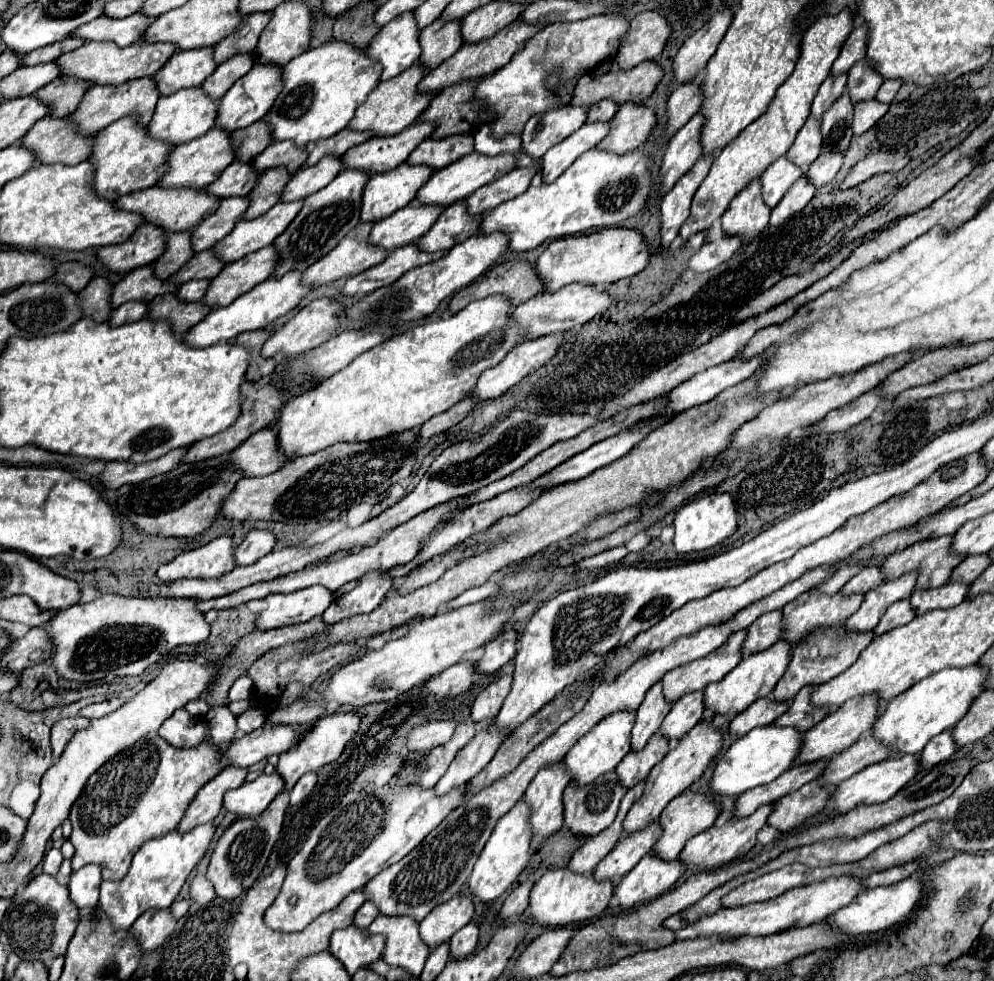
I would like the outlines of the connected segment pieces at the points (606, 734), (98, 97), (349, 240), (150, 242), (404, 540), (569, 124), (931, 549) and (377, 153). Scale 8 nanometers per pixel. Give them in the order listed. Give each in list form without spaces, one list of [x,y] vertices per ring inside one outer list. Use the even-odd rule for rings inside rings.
[[[622,710],[612,712],[610,716],[604,716],[586,736],[582,736],[572,746],[572,750],[564,758],[564,764],[572,774],[572,780],[584,786],[596,780],[598,776],[614,770],[620,764],[620,760],[630,752],[630,730],[634,726],[634,716],[636,716],[634,712],[622,712]]]
[[[142,78],[142,80],[128,80],[126,84],[120,86],[92,86],[82,104],[78,106],[78,110],[74,114],[70,114],[70,118],[78,124],[78,130],[86,136],[100,132],[102,128],[106,128],[108,124],[120,120],[126,114],[138,114],[140,116],[140,124],[148,124],[150,116],[154,114],[154,104],[158,102],[160,92],[154,84],[154,78]]]
[[[360,222],[354,232],[346,236],[346,240],[340,240],[336,248],[318,260],[318,264],[312,264],[312,268],[304,272],[302,280],[306,280],[306,284],[320,286],[330,280],[354,276],[370,266],[380,264],[388,252],[368,244],[368,234],[374,224],[376,222]]]
[[[144,222],[136,232],[122,244],[98,248],[98,258],[112,272],[130,272],[138,266],[152,264],[166,250],[166,232],[164,228]]]
[[[454,500],[450,504],[440,504],[436,508],[430,508],[428,512],[422,512],[418,516],[414,516],[412,520],[396,526],[394,530],[386,532],[386,536],[382,536],[376,544],[372,546],[364,546],[362,550],[358,552],[352,552],[352,554],[346,554],[346,556],[338,556],[338,558],[330,558],[330,560],[324,560],[324,562],[318,562],[314,566],[308,566],[304,570],[298,570],[298,572],[290,572],[286,576],[278,576],[270,582],[262,582],[262,584],[252,584],[250,588],[242,588],[238,592],[232,592],[230,596],[220,596],[218,600],[196,600],[198,604],[198,610],[200,612],[208,612],[212,608],[216,610],[224,610],[224,608],[234,608],[234,606],[240,606],[240,604],[246,604],[248,600],[254,600],[254,598],[264,598],[268,594],[274,594],[274,592],[296,592],[296,590],[302,590],[302,588],[308,588],[308,586],[314,586],[314,584],[320,584],[324,588],[328,588],[330,592],[334,592],[334,588],[340,588],[342,584],[346,582],[352,582],[352,580],[360,580],[366,572],[374,572],[374,570],[390,570],[392,566],[396,564],[406,564],[410,562],[418,550],[422,548],[422,542],[424,538],[444,520],[448,520],[454,512],[458,510],[464,510],[464,500]]]
[[[558,106],[544,114],[534,114],[522,132],[522,150],[532,158],[542,158],[546,150],[568,138],[586,122],[586,112],[590,106],[574,108]]]
[[[954,534],[942,536],[942,538],[932,538],[932,540],[922,540],[922,542],[916,542],[908,548],[904,548],[902,552],[888,556],[882,564],[882,572],[886,574],[886,580],[894,580],[894,578],[898,578],[910,570],[918,570],[916,590],[938,588],[938,586],[946,584],[950,580],[950,572],[966,558],[966,556],[950,556],[950,540],[952,538],[954,538]]]
[[[414,122],[412,126],[404,128],[396,136],[378,136],[370,138],[346,152],[344,168],[360,168],[360,170],[370,170],[374,172],[386,172],[402,162],[406,162],[406,156],[434,132],[434,124],[426,122]]]

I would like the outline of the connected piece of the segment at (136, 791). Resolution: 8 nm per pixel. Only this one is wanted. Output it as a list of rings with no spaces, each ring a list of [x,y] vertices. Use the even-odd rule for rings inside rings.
[[[154,736],[154,740],[138,740],[138,744],[126,748],[126,752],[118,752],[118,756],[102,764],[102,768],[90,776],[86,788],[70,808],[70,822],[74,826],[70,842],[76,848],[72,870],[80,870],[86,864],[100,864],[104,880],[122,880],[130,868],[134,852],[138,852],[138,848],[152,836],[164,836],[174,830],[196,792],[222,772],[222,768],[218,768],[218,748],[220,746],[212,746],[208,740],[206,744],[198,744],[198,748],[170,748],[166,740]]]

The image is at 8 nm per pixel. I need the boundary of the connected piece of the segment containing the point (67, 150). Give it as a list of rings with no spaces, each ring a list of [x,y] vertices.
[[[46,116],[32,126],[22,138],[22,144],[38,152],[40,164],[78,164],[92,154],[94,136],[84,140],[84,136],[78,136],[78,132],[66,124],[66,118]]]

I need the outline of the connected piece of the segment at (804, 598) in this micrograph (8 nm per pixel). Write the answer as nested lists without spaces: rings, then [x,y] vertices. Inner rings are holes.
[[[804,592],[796,600],[784,606],[784,626],[786,632],[782,640],[798,644],[818,626],[834,626],[850,618],[862,604],[864,594],[844,596],[836,592],[834,596],[822,596],[822,592]]]

